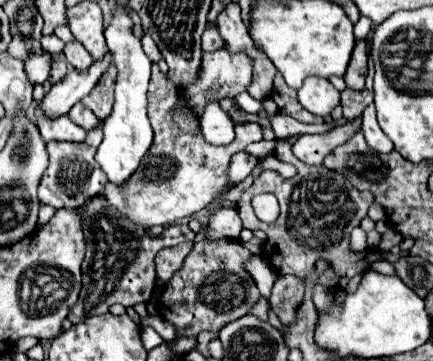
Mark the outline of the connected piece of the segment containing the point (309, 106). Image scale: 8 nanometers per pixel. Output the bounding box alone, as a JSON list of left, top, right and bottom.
[298,78,340,116]

